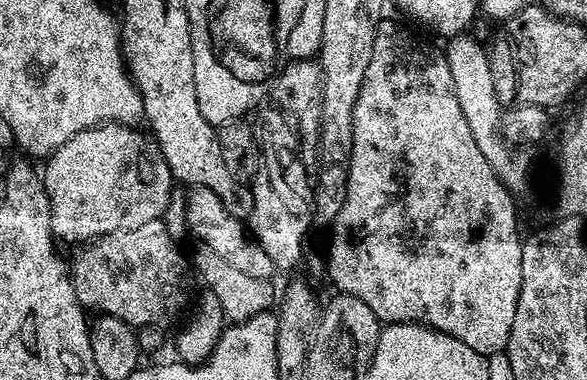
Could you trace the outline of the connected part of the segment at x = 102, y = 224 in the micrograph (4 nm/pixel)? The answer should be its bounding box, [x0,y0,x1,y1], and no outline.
[44,124,172,244]

